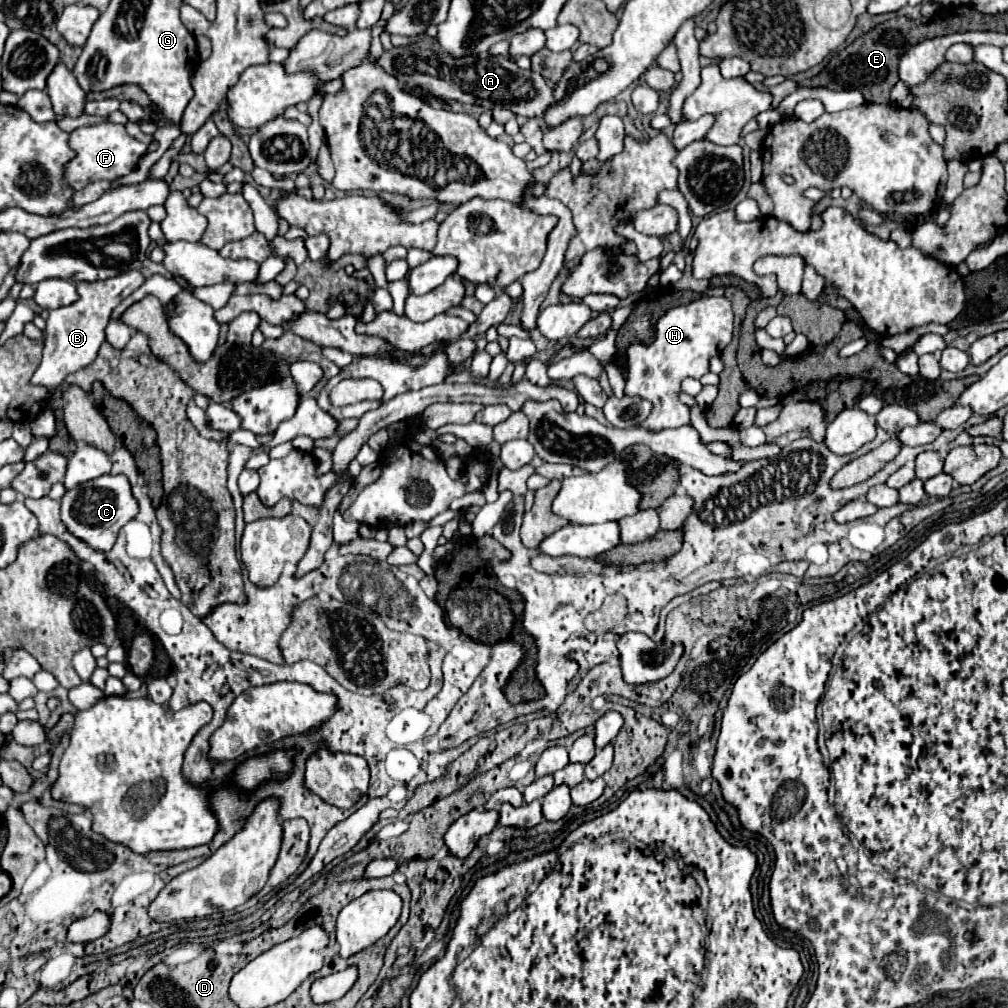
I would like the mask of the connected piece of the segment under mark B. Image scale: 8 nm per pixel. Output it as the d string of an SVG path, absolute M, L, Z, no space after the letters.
M128 271L114 279L98 281L98 283L78 283L78 295L80 299L68 307L58 307L50 311L50 317L46 321L46 339L44 339L44 355L42 363L32 375L32 385L44 385L48 389L64 383L68 373L74 373L86 365L90 365L100 345L104 343L104 327L110 319L110 313L124 297L134 293L144 283L144 277L140 271Z

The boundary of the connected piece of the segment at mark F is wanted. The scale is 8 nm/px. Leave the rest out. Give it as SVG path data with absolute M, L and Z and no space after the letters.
M108 121L72 131L70 133L70 147L78 153L76 159L72 159L66 165L66 179L74 191L86 187L92 181L100 181L100 179L112 181L112 179L128 175L136 167L140 157L144 157L148 153L148 145L130 137L126 133L124 125L116 125L116 123L108 123Z

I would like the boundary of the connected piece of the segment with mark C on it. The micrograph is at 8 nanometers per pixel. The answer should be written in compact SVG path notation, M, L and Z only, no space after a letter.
M102 475L98 479L92 479L90 483L82 483L70 491L64 493L62 497L62 521L64 525L82 541L86 541L90 547L98 549L98 551L110 551L112 545L116 543L118 531L138 513L138 501L132 495L132 487L126 475Z

